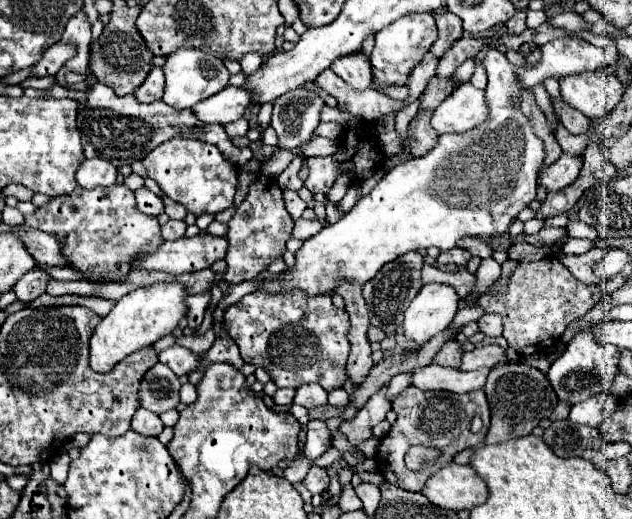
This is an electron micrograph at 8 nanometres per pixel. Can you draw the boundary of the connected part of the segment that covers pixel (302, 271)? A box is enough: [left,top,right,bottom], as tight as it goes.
[260,38,616,296]

